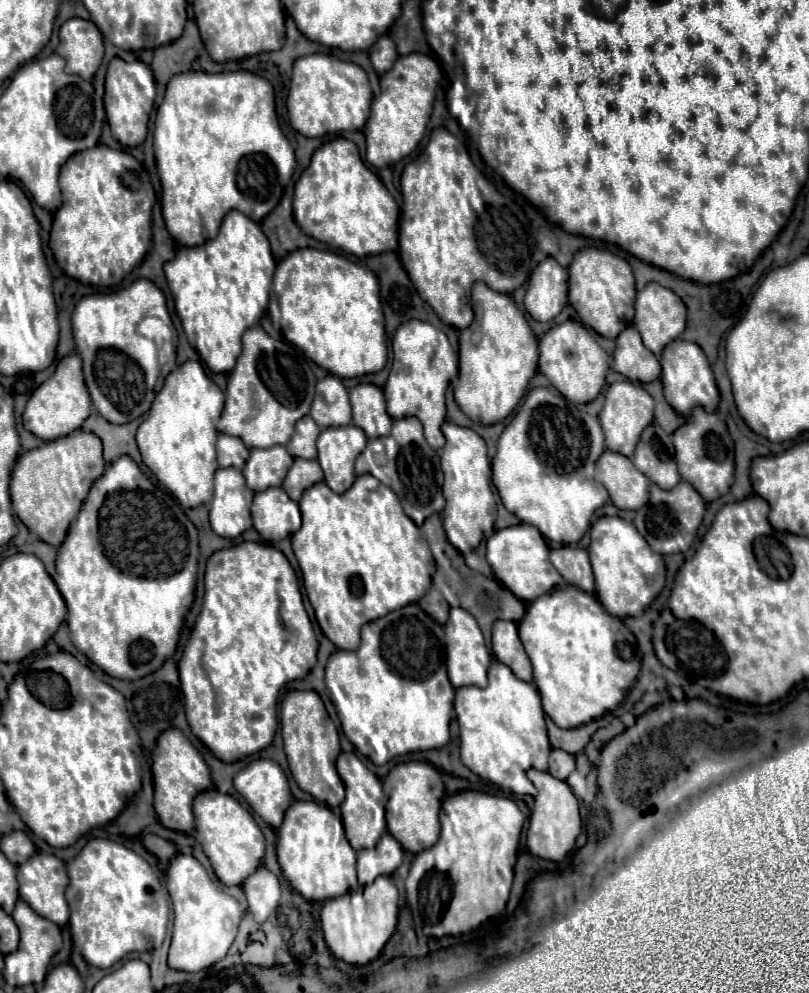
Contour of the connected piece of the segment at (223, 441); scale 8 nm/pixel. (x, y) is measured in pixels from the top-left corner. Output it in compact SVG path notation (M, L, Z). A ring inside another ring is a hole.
M219 435L217 439L217 461L219 467L235 467L241 469L249 457L249 449L243 445L241 439L229 437L229 435Z

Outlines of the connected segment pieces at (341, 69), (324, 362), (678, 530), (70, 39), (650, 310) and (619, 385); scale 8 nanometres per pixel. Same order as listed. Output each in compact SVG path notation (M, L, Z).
M315 53L297 59L293 65L291 89L287 97L289 121L293 129L305 137L323 137L329 133L363 129L371 113L371 101L373 93L367 73L355 63Z
M307 247L289 253L277 265L272 285L268 316L273 326L319 367L343 379L377 373L385 367L385 323L379 283L371 269L355 265L343 255Z
M681 481L677 487L673 487L671 491L659 489L657 485L651 485L651 499L645 507L641 507L633 519L637 531L649 541L651 549L661 553L661 555L669 555L669 553L679 553L679 551L687 551L693 545L697 527L703 521L703 513L705 513L705 501L701 499L701 495L687 483Z
M69 19L61 25L59 29L59 47L57 47L57 53L63 59L65 59L65 71L67 73L75 73L79 77L85 77L85 79L91 79L95 75L95 71L99 69L101 65L101 59L103 59L103 35L101 31L95 27L95 23L91 21L85 21L85 19Z
M647 283L647 287L637 293L633 325L641 333L645 347L651 349L657 357L661 357L661 351L663 351L663 347L669 341L677 339L683 333L683 329L685 329L685 317L687 317L685 305L683 305L683 301L671 289L665 289L659 283Z
M617 381L609 385L605 393L605 405L599 413L599 423L605 433L607 449L617 451L625 457L633 457L633 449L643 433L643 429L653 421L653 397L641 387L631 381Z

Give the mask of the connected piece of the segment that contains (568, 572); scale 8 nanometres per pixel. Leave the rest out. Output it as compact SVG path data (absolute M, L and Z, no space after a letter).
M561 547L561 549L551 549L549 553L549 561L551 565L561 573L561 577L587 591L587 593L593 593L593 571L591 571L591 565L589 565L589 555L585 549L581 547Z

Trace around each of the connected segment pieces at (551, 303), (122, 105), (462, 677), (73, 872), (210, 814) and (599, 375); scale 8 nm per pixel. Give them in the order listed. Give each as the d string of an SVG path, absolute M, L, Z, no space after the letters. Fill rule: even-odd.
M547 257L539 263L529 279L525 309L535 321L551 321L567 305L567 271Z
M113 59L109 63L107 81L105 81L105 111L107 111L107 121L109 121L109 127L111 127L111 135L121 145L137 147L137 145L141 145L145 141L147 123L149 123L149 111L153 109L153 101L155 101L156 95L153 73L145 63L141 63L141 60L136 59L133 63L125 61L125 69L123 69L123 59ZM145 97L147 97L147 101L145 101Z
M453 607L449 621L445 624L445 641L447 641L447 673L455 689L465 685L487 685L487 669L491 665L491 651L483 645L483 633L471 613L461 607Z
M93 838L67 863L67 871L70 933L89 965L107 969L127 953L161 947L167 933L169 903L157 875L141 855L115 841Z
M211 789L197 795L197 801L193 803L193 813L197 829L195 839L203 847L217 879L223 885L241 885L245 877L253 875L261 867L265 855L265 839L251 813L239 801L235 801L231 795L223 795Z
M565 321L549 329L539 339L539 353L539 371L553 383L557 391L561 391L567 401L589 403L601 393L609 369L609 355L581 323Z

